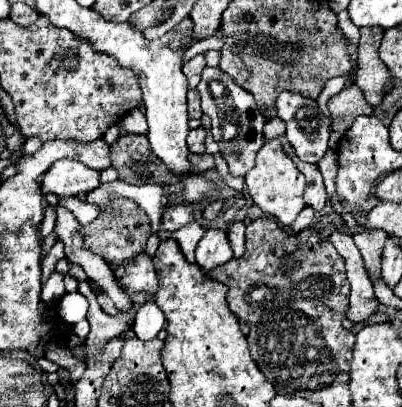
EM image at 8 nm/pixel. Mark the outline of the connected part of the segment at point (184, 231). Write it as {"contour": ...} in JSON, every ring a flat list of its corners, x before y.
{"contour":[[191,222,191,224,183,226,183,228,175,230,175,232,161,230,161,232,159,232,159,238,161,238,161,240,165,240,165,238,177,240,177,244,181,246,185,258,187,258,189,262,195,262,195,248,197,248,199,240,205,236,205,232,207,232,207,228,203,228,203,226,197,224,197,222]]}

